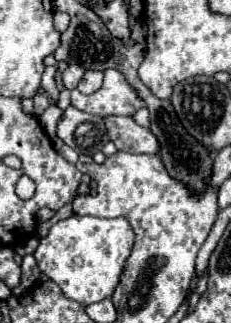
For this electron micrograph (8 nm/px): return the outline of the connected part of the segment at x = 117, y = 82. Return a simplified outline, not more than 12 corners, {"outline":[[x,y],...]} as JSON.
{"outline":[[118,69],[104,71],[92,95],[72,91],[72,105],[94,115],[146,107]]}

